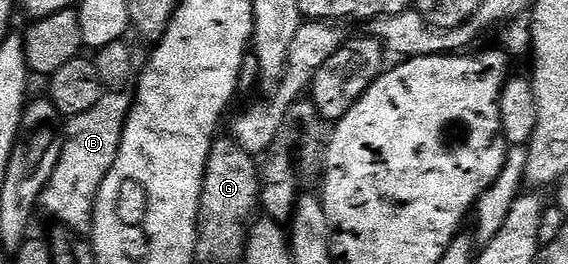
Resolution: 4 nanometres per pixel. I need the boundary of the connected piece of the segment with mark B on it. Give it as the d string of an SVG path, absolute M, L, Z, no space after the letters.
M114 89L105 92L100 101L82 115L67 120L64 129L64 147L59 163L41 198L41 206L65 228L79 235L88 235L94 223L94 207L98 191L108 171L112 169L123 129L133 105L133 92L128 89Z

